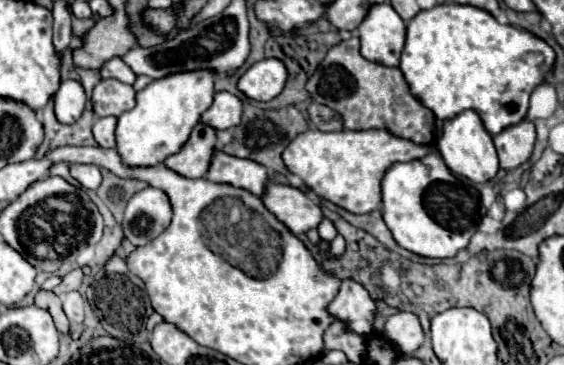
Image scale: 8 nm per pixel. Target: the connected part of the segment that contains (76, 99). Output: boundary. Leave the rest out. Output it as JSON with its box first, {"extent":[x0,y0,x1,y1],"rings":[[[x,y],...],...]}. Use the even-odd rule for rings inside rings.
{"extent":[54,81,86,125],"rings":[[[76,81],[62,83],[54,97],[56,119],[64,125],[74,123],[76,119],[80,119],[80,115],[84,111],[84,103],[86,103],[86,95],[84,95],[84,89],[80,83],[76,83]]]}

